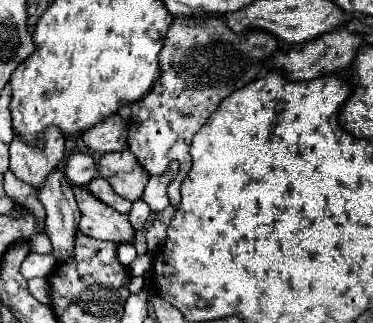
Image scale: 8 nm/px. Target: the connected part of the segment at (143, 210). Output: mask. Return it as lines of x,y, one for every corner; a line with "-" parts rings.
135,200
135,202
133,202
133,208
131,208
131,212
129,212
129,222
131,222
133,230
141,230
141,228
145,226
149,214
151,214
149,206
147,206
143,200

